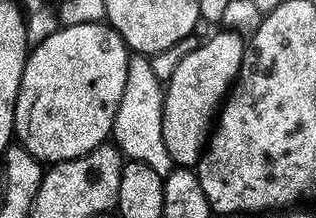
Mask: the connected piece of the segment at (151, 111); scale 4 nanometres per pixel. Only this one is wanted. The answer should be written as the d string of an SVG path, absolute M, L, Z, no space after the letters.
M141 57L130 62L127 83L124 84L123 99L120 100L119 111L113 120L111 137L116 148L130 162L143 163L162 177L171 173L175 167L162 137L163 105L164 86L153 75L150 60Z

